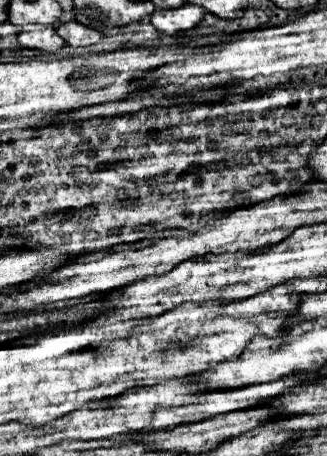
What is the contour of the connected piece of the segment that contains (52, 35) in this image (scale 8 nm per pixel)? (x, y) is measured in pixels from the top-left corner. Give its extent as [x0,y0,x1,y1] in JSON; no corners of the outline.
[18,26,66,52]

